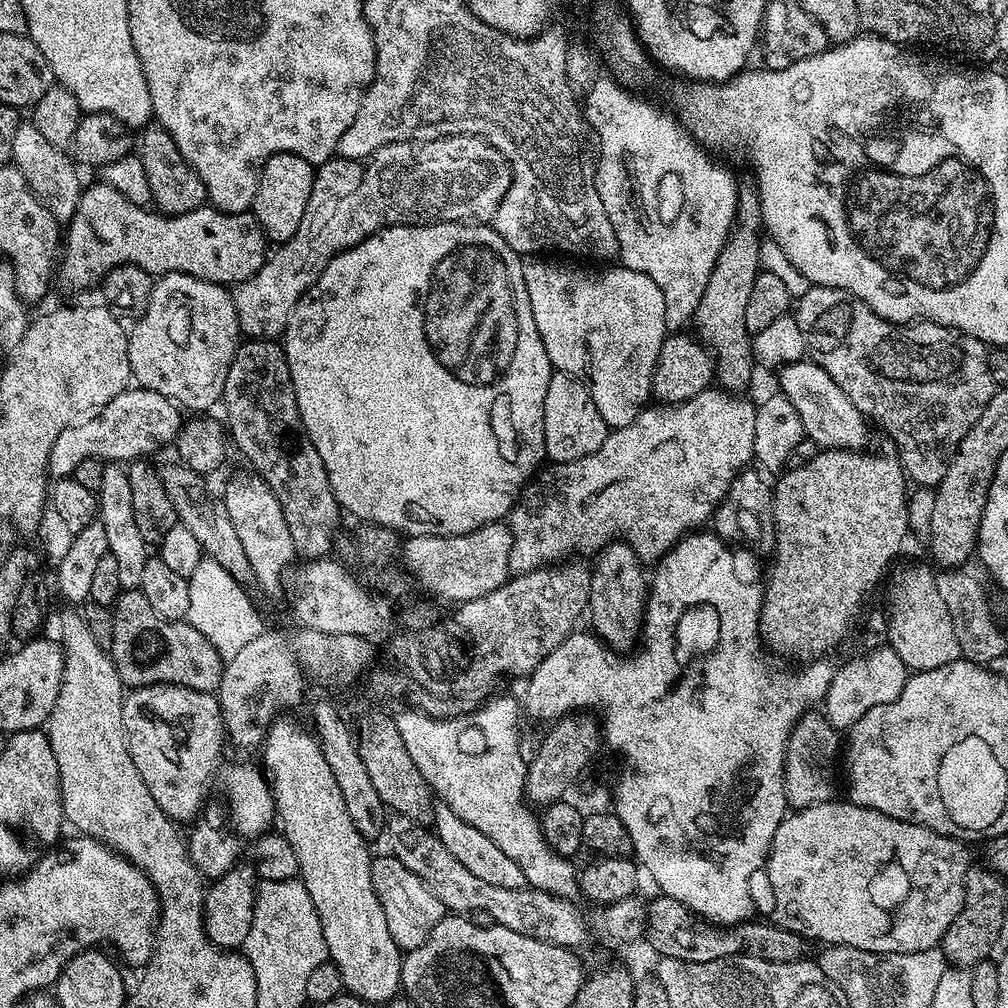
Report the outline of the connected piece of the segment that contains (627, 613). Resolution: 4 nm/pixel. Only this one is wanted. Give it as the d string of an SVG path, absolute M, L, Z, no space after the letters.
M623 542L608 544L598 553L591 565L590 598L586 616L587 619L592 619L591 631L599 636L607 647L620 654L635 649L642 636L644 609L650 588L646 583L646 572L644 576L640 567L640 557L632 547Z

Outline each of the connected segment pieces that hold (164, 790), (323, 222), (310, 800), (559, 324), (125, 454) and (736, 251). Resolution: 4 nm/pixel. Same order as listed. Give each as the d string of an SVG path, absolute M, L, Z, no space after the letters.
M148 684L145 688L133 688L124 698L124 737L130 750L130 758L138 774L142 774L142 782L146 782L146 790L150 790L154 802L158 802L169 820L195 821L209 799L208 787L220 768L224 744L226 748L219 699L211 692L190 690L177 684Z
M443 136L437 140L407 140L387 144L361 160L333 158L316 168L314 186L302 226L294 238L283 241L276 253L246 282L235 285L230 295L236 307L240 331L254 340L276 340L283 337L290 314L301 294L320 277L322 270L339 252L353 248L379 228L394 224L455 224L488 222L496 215L506 190L512 185L512 165L505 156L482 136Z
M274 719L262 741L262 771L270 781L272 799L276 801L278 824L284 827L280 827L282 835L293 847L294 855L300 863L298 879L306 886L306 894L310 894L314 910L318 910L318 922L322 922L322 934L328 947L328 960L338 970L344 983L344 992L368 1001L369 1005L384 1006L388 1001L397 999L401 991L402 949L394 942L390 926L386 926L386 914L374 890L374 856L368 853L369 841L358 834L358 830L354 830L354 822L350 822L350 813L346 811L346 802L342 799L342 790L338 790L338 782L326 763L326 754L322 754L320 742L315 735L305 728L292 720Z
M540 254L522 259L526 294L530 298L534 326L542 338L542 346L546 346L546 354L555 371L569 372L588 387L594 398L594 406L598 406L609 429L630 426L630 422L638 418L638 414L654 396L660 351L669 331L662 290L658 290L656 283L646 274L638 274L623 266L615 266L609 272L600 273L579 268L576 262L563 264L560 260L563 259L545 258Z
M139 386L123 388L115 398L106 402L106 406L97 416L78 426L64 428L62 434L58 434L58 438L54 438L54 446L50 446L50 454L48 455L48 475L52 478L71 477L78 462L86 462L87 460L135 462L141 458L151 457L151 452L158 451L163 444L171 445L175 441L176 436L180 433L181 423L181 409L162 394Z
M735 231L721 248L706 290L696 307L694 324L700 327L699 339L714 353L714 372L728 390L740 390L752 380L754 344L744 325L746 302L762 265L759 261L760 242L750 232Z

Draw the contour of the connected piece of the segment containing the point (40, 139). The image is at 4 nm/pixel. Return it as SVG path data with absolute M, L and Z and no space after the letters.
M21 122L14 130L14 150L11 163L24 175L26 182L39 196L40 201L50 210L58 222L67 222L76 212L76 203L82 191L77 165L64 148L46 142L46 137L30 122Z

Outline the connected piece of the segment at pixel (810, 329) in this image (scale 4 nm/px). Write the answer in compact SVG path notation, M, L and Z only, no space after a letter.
M819 286L809 287L805 296L799 297L797 308L794 308L794 315L798 326L804 335L806 352L815 363L821 364L826 370L826 374L830 374L830 378L834 378L834 382L838 382L838 386L847 396L852 399L852 405L856 407L865 417L877 420L882 427L888 431L888 436L894 443L900 447L898 451L898 459L904 465L904 471L907 479L916 486L935 486L946 474L948 462L957 446L964 440L970 429L978 422L978 418L984 412L984 407L992 400L992 395L998 390L996 383L990 378L990 366L988 365L988 348L984 341L975 340L973 336L968 336L965 332L954 328L946 328L943 324L933 324L931 322L912 322L912 348L906 348L904 342L896 342L896 340L888 340L888 331L886 325L889 321L884 320L873 308L868 307L862 300L853 298L849 293L838 288L821 288Z

